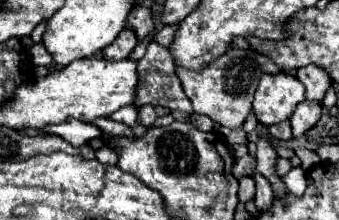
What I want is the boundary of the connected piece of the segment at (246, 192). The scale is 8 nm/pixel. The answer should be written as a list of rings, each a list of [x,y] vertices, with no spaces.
[[[242,177],[238,179],[240,187],[238,187],[238,201],[246,203],[250,199],[254,199],[254,179],[252,177]]]

